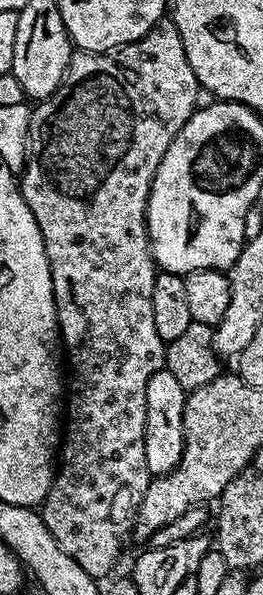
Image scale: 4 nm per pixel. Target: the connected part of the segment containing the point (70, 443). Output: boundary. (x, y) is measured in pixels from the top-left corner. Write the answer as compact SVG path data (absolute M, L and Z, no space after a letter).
M162 19L142 39L109 53L73 52L70 63L64 72L62 83L55 93L50 94L45 101L35 102L28 119L28 161L19 178L20 194L26 199L34 219L38 223L38 231L42 231L42 239L46 247L46 255L50 263L52 290L56 304L56 324L58 337L63 348L72 356L73 377L67 382L66 397L66 428L62 433L62 448L58 453L58 468L55 470L52 486L44 496L40 518L46 523L50 535L54 535L54 543L86 571L86 575L97 579L109 576L108 572L116 565L124 544L134 533L136 516L142 503L142 495L146 495L146 487L150 474L146 467L146 383L160 369L165 368L164 351L166 343L154 328L154 306L151 297L154 295L154 279L158 266L152 260L152 242L148 240L148 196L154 175L170 147L170 143L182 131L185 123L196 112L194 95L200 90L196 81L194 67L190 67L190 59L186 59L186 47L182 47L182 35L178 35L178 27L174 27L171 19Z

